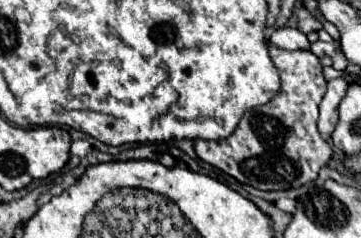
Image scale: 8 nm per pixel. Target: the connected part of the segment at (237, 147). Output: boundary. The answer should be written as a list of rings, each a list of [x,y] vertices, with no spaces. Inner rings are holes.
[[[269,44],[269,52],[281,76],[279,94],[265,106],[247,110],[229,138],[215,142],[197,140],[195,152],[201,160],[243,184],[259,190],[289,190],[313,182],[319,170],[333,156],[333,148],[317,130],[317,106],[325,96],[327,82],[323,78],[323,64],[311,50],[289,52]],[[297,120],[301,120],[305,128],[303,136],[295,134]]]

